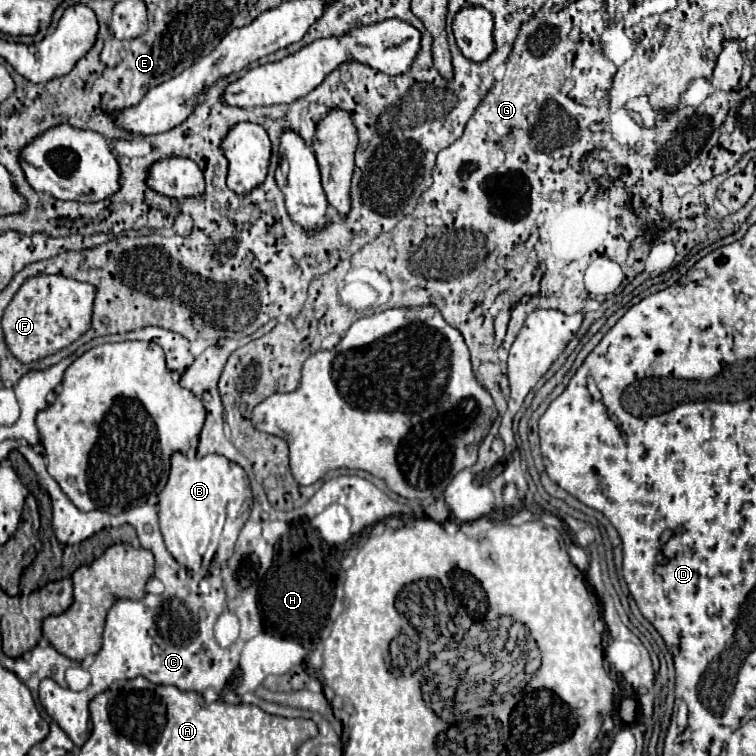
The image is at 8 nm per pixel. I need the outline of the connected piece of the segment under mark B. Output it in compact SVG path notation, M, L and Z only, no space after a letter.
M174 452L168 482L158 494L158 500L160 530L166 548L178 564L192 570L202 568L202 558L214 536L216 524L220 524L220 518L228 518L228 524L232 524L230 542L236 543L244 522L250 516L248 506L252 504L252 490L244 468L220 454L208 454L204 458L186 458L184 454Z

